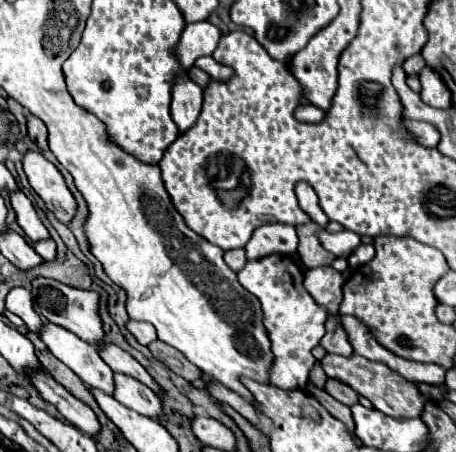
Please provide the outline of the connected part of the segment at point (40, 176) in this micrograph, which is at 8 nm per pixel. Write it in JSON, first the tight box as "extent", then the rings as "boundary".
{"extent":[22,151,78,225],"boundary":[[[28,151],[22,163],[32,189],[44,199],[46,207],[56,215],[56,219],[68,225],[78,213],[78,203],[68,189],[62,173],[56,169],[56,165],[52,165],[40,153],[34,151]]]}

